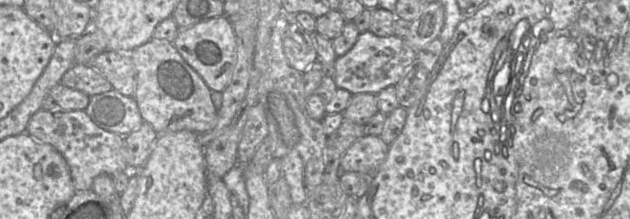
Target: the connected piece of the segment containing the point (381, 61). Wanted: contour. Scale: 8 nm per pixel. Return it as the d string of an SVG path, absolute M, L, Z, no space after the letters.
M370 31L360 33L356 43L343 56L336 58L333 80L337 88L345 89L352 95L371 93L377 95L388 86L395 86L415 63L417 52L404 39L395 35L379 37Z

